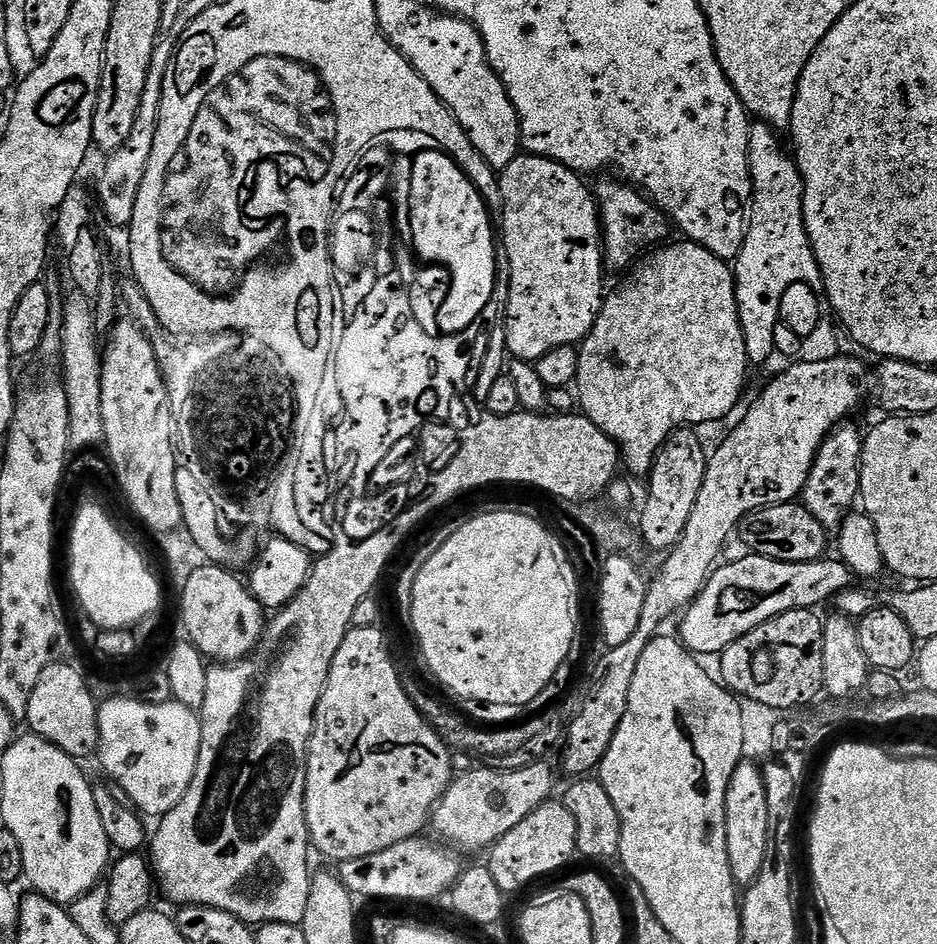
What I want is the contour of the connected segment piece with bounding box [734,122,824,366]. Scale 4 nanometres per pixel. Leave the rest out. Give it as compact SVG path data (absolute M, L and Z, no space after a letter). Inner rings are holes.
M756 122L748 130L748 169L752 175L752 202L748 218L748 233L744 239L742 250L734 261L736 278L736 301L738 302L738 318L742 322L742 334L746 338L746 354L749 365L764 364L774 356L772 332L780 323L780 307L782 294L795 284L808 284L815 292L823 293L824 279L820 273L818 262L814 258L814 250L810 246L810 238L804 225L804 179L795 159L780 145L777 129L771 124Z

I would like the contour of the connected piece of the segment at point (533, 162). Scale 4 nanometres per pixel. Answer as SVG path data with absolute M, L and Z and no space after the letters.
M521 154L502 169L499 178L504 207L502 252L508 255L508 302L502 320L506 349L517 360L535 362L558 346L583 342L604 304L606 269L600 209L593 189L584 185L585 177L550 158Z

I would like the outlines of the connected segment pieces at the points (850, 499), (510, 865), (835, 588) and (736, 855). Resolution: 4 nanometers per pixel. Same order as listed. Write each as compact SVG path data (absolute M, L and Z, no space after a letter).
M845 422L833 428L814 458L814 466L806 478L802 503L824 528L839 529L840 523L848 517L850 509L855 505L852 503L860 500L860 455L863 449L862 432L852 422Z
M549 802L534 810L514 830L510 830L502 839L497 840L490 849L492 857L486 860L490 874L494 874L494 882L506 894L519 890L523 884L536 880L539 876L548 876L556 872L571 856L577 855L576 827L570 810L566 810L563 802Z
M744 554L741 560L721 563L683 613L684 621L678 631L680 643L697 657L715 657L778 614L795 608L815 609L823 600L824 603L831 601L840 591L853 587L854 577L838 558L828 559L803 564Z
M748 763L736 767L726 790L726 854L730 854L730 874L740 886L753 884L766 862L770 851L768 827L772 821L761 765Z

